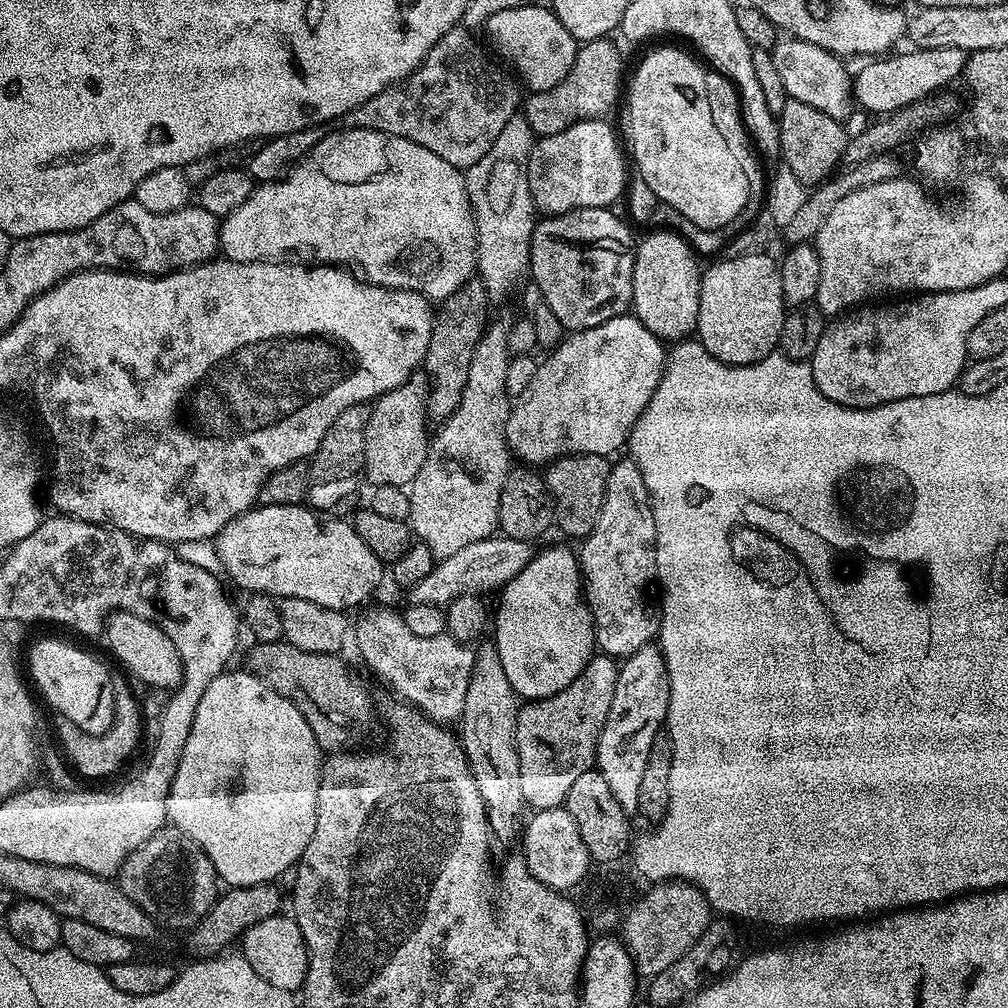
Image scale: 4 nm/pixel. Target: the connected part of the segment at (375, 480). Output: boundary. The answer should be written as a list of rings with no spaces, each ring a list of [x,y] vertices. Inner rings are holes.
[[[422,370],[414,371],[402,386],[390,390],[371,405],[372,413],[366,422],[364,435],[364,476],[372,486],[385,484],[404,488],[411,485],[412,479],[422,470],[422,462],[430,447],[430,421],[428,418],[428,375]]]

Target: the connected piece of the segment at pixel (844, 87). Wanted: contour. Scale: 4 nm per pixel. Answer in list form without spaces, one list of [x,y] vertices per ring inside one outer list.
[[[780,38],[771,48],[774,67],[777,68],[782,82],[786,85],[789,97],[798,102],[806,102],[806,106],[814,106],[814,110],[822,110],[822,114],[830,114],[830,118],[841,122],[854,109],[852,94],[853,77],[843,68],[841,57],[832,52],[822,50],[822,46],[814,46],[805,40]]]

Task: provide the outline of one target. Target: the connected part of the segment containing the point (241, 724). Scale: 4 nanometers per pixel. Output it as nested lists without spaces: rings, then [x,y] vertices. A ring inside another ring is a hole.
[[[226,670],[214,682],[206,694],[202,694],[202,703],[198,706],[198,714],[194,714],[194,726],[190,726],[190,738],[186,738],[186,750],[182,750],[182,762],[178,762],[178,774],[174,774],[174,782],[168,791],[168,818],[171,827],[182,833],[188,840],[203,850],[206,858],[214,866],[217,877],[225,880],[228,888],[238,886],[258,886],[279,881],[284,871],[295,869],[300,855],[310,846],[310,838],[314,838],[316,825],[316,807],[318,806],[318,786],[320,785],[320,769],[322,767],[322,749],[320,743],[314,738],[314,730],[306,726],[306,718],[298,714],[298,706],[294,706],[282,694],[270,690],[258,676],[247,670],[232,672]]]

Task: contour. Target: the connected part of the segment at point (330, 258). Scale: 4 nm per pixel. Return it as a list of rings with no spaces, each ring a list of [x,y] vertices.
[[[344,128],[339,131],[329,131],[325,134],[322,142],[311,148],[307,156],[284,179],[271,180],[269,184],[253,187],[246,202],[242,202],[242,206],[238,206],[238,210],[234,210],[229,216],[223,217],[220,226],[220,252],[223,259],[234,262],[259,260],[280,262],[292,257],[300,262],[311,262],[316,266],[351,266],[369,284],[417,292],[425,296],[429,302],[445,300],[447,296],[454,294],[454,290],[458,290],[465,282],[473,279],[476,272],[476,220],[472,217],[472,207],[464,185],[464,172],[450,166],[446,158],[438,158],[434,150],[426,150],[426,146],[418,146],[418,142],[410,142],[406,138],[375,132],[369,128]]]

